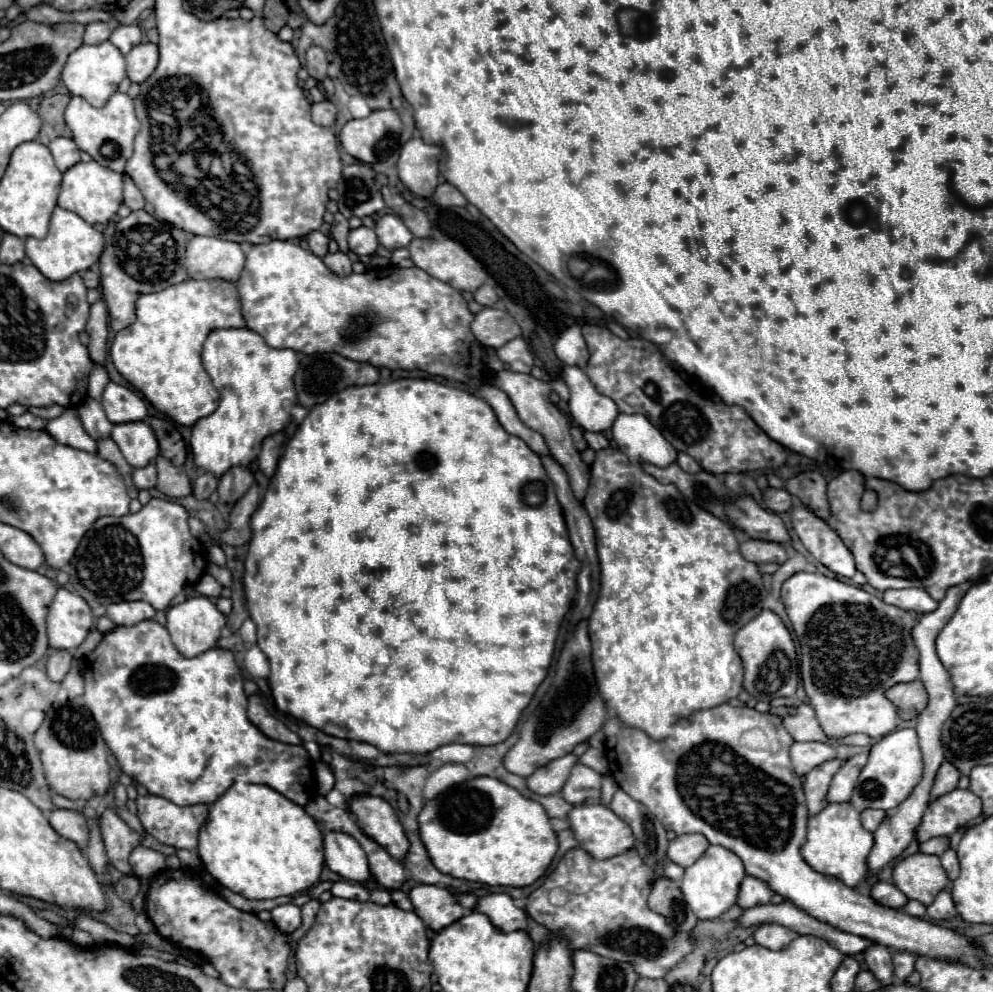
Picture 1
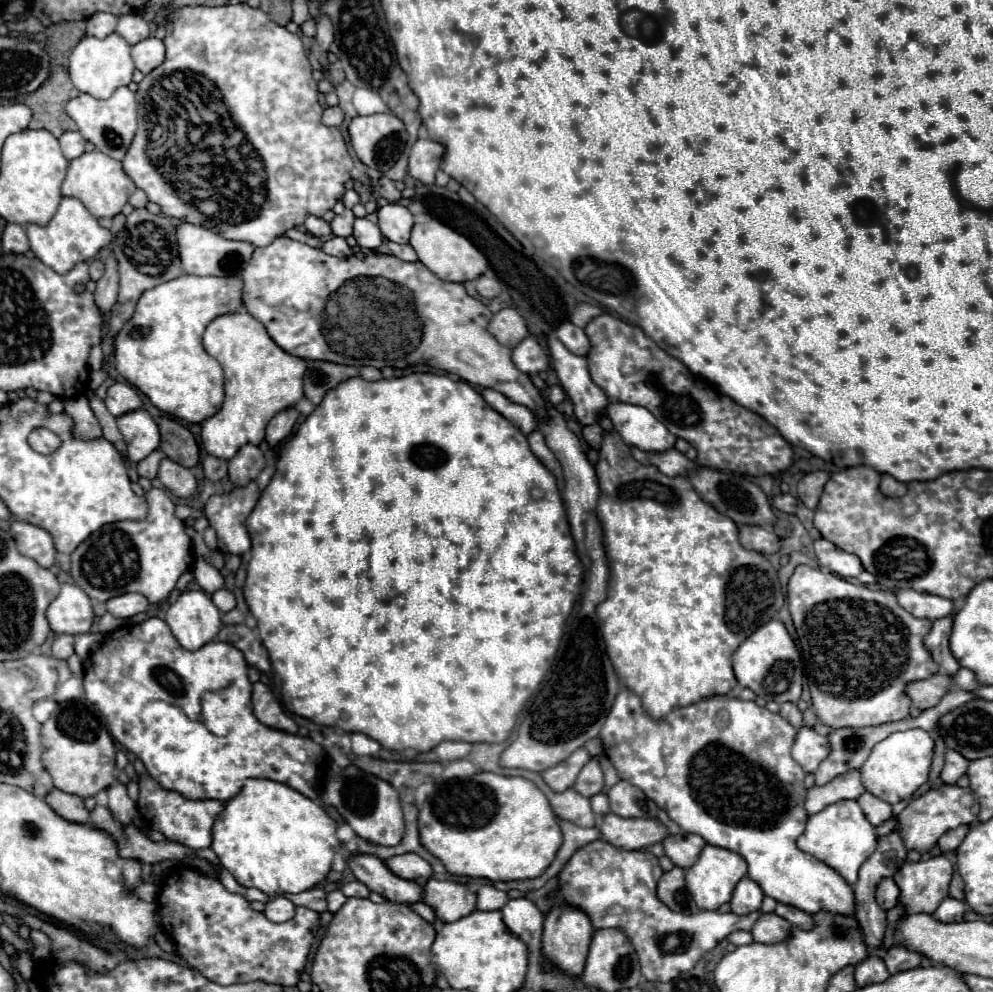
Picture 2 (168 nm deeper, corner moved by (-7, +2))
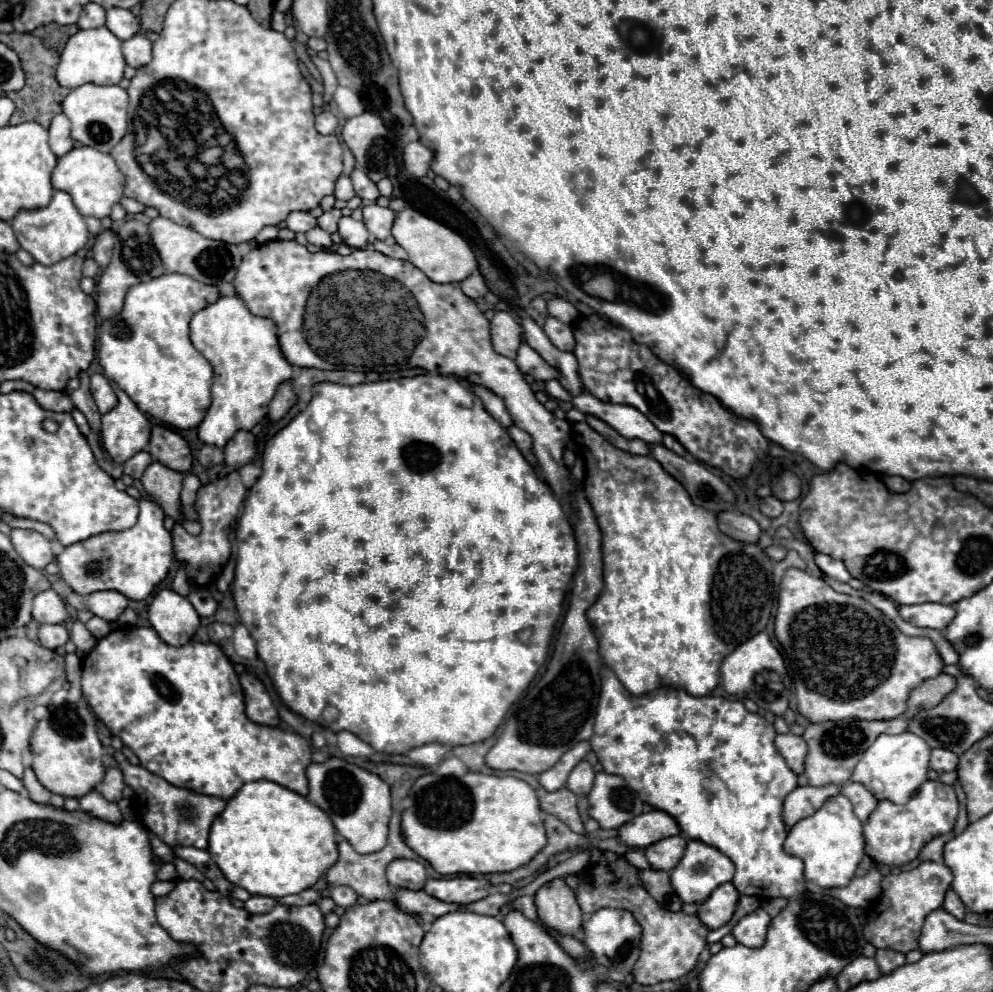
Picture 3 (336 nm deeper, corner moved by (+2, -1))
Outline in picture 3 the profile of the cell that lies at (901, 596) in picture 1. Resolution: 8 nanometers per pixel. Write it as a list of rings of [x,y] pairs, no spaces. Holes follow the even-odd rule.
[[[925,602],[925,604],[913,604],[913,606],[899,606],[899,614],[903,620],[907,620],[915,626],[943,630],[953,620],[955,608],[945,606],[945,604]]]

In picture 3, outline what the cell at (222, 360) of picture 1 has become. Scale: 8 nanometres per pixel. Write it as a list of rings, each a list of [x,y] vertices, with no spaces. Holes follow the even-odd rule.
[[[221,296],[215,304],[203,308],[197,312],[191,320],[191,342],[193,346],[209,360],[209,364],[215,370],[213,386],[211,386],[211,406],[199,424],[199,440],[203,444],[215,444],[217,448],[223,448],[231,436],[239,430],[251,430],[255,424],[259,424],[267,414],[267,404],[277,392],[277,386],[293,378],[293,366],[283,358],[275,334],[275,324],[267,318],[253,316],[245,302],[239,296]]]

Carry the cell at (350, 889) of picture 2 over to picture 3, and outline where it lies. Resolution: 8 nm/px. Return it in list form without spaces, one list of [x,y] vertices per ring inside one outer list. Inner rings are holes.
[[[335,886],[331,890],[331,898],[335,900],[337,906],[353,906],[357,902],[357,896],[355,896],[355,890],[353,888],[347,888],[347,886]]]

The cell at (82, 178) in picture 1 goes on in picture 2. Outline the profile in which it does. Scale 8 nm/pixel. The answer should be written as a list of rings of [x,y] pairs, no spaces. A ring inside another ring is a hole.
[[[98,149],[82,153],[80,157],[72,159],[66,179],[62,183],[62,195],[80,199],[94,217],[106,217],[106,219],[112,219],[114,215],[118,215],[134,191],[136,191],[136,185],[132,185],[132,179],[124,173],[122,163]]]

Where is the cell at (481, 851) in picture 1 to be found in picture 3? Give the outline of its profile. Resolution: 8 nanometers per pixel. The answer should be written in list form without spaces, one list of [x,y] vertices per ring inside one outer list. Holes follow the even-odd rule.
[[[467,772],[461,778],[437,778],[435,774],[425,774],[415,780],[411,796],[413,804],[403,812],[401,818],[403,836],[407,840],[407,846],[443,876],[511,872],[529,864],[547,844],[535,790],[527,782],[513,776],[499,778],[479,772]]]

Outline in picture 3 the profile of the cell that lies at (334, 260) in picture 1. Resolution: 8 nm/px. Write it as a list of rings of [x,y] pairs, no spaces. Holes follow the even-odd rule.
[[[319,226],[313,228],[313,230],[309,230],[305,236],[307,236],[307,242],[315,244],[317,248],[325,248],[325,250],[329,250],[329,248],[333,246],[333,242],[331,242],[331,234],[325,232],[325,230],[321,230]]]

